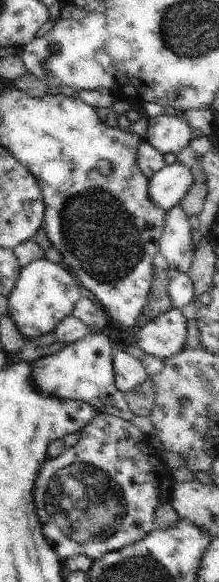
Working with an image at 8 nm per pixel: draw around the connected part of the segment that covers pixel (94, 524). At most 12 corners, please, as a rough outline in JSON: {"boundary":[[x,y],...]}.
{"boundary":[[98,412],[41,465],[64,563],[143,540],[176,482],[131,421]]}

